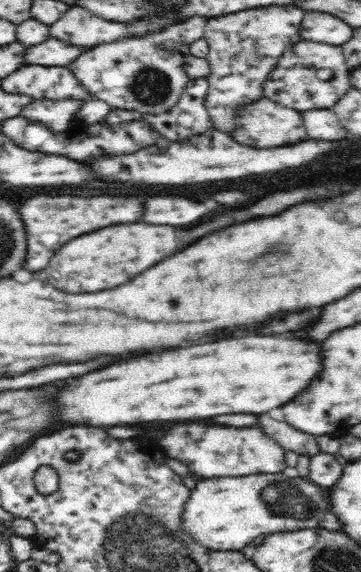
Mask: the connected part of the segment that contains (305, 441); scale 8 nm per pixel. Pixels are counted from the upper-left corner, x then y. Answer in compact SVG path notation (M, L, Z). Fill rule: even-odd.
M268 414L260 416L260 428L264 428L272 438L284 447L288 452L294 452L300 456L311 456L322 454L322 451L314 439L315 435L302 432L286 421L274 420Z

